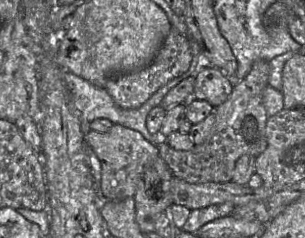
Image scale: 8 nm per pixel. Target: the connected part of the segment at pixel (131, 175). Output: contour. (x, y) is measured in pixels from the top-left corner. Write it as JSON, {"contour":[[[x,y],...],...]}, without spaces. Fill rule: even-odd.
{"contour":[[[113,124],[107,133],[99,133],[88,127],[83,133],[84,141],[92,148],[101,163],[101,189],[108,201],[120,201],[133,198],[140,185],[146,166],[159,157],[157,145],[147,141],[144,136],[133,129]]]}

